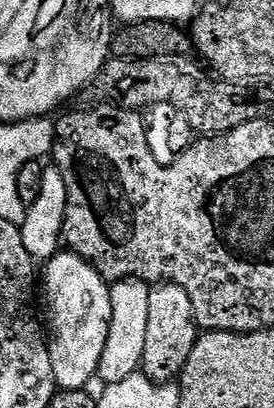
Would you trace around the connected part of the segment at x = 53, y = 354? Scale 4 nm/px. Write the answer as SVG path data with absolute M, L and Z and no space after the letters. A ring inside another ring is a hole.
M57 253L47 260L44 271L44 295L48 298L48 331L46 327L46 342L48 344L48 365L52 368L52 378L60 391L78 391L87 388L88 382L93 378L97 378L100 368L100 357L102 349L106 345L106 337L108 336L108 320L112 317L112 296L110 294L109 284L100 274L93 269L85 259L81 259L79 255L71 253Z

